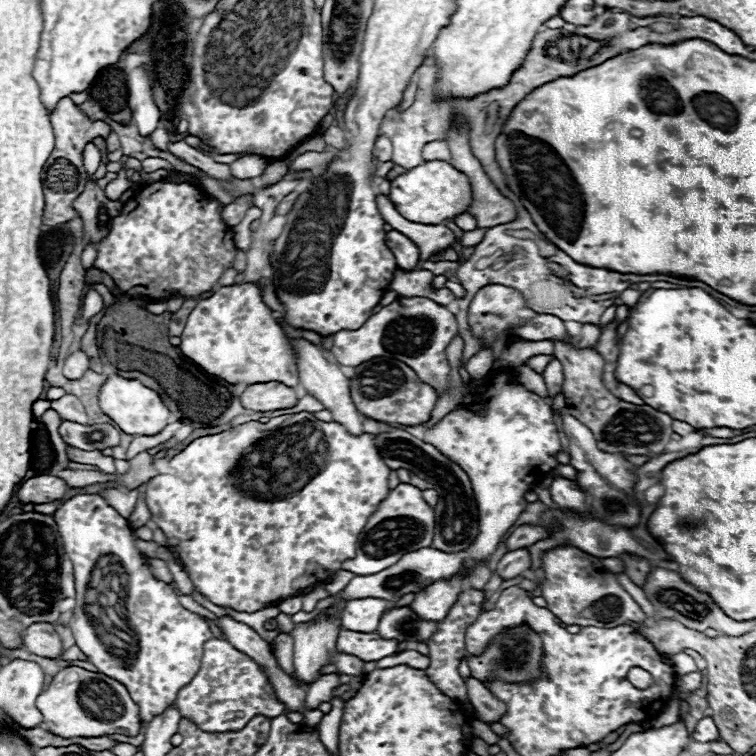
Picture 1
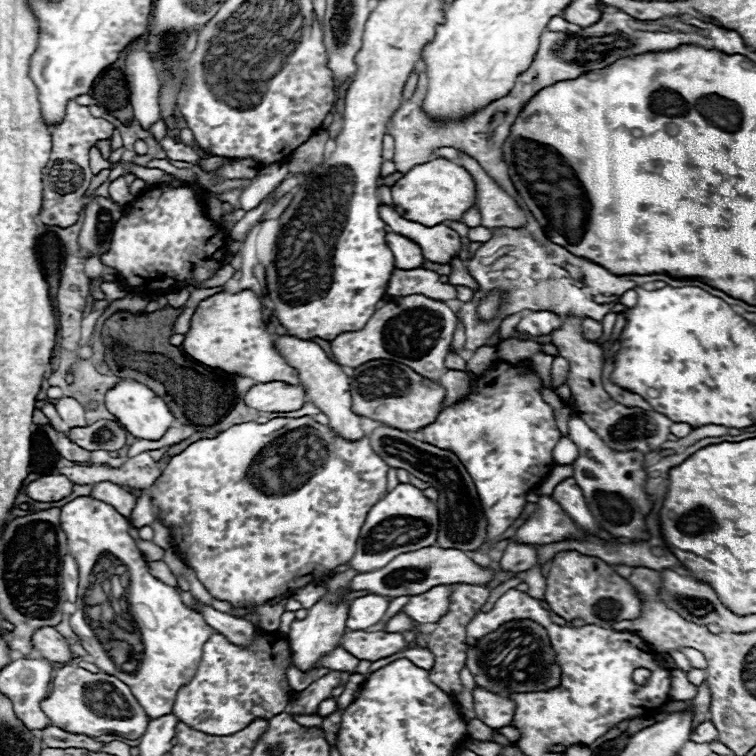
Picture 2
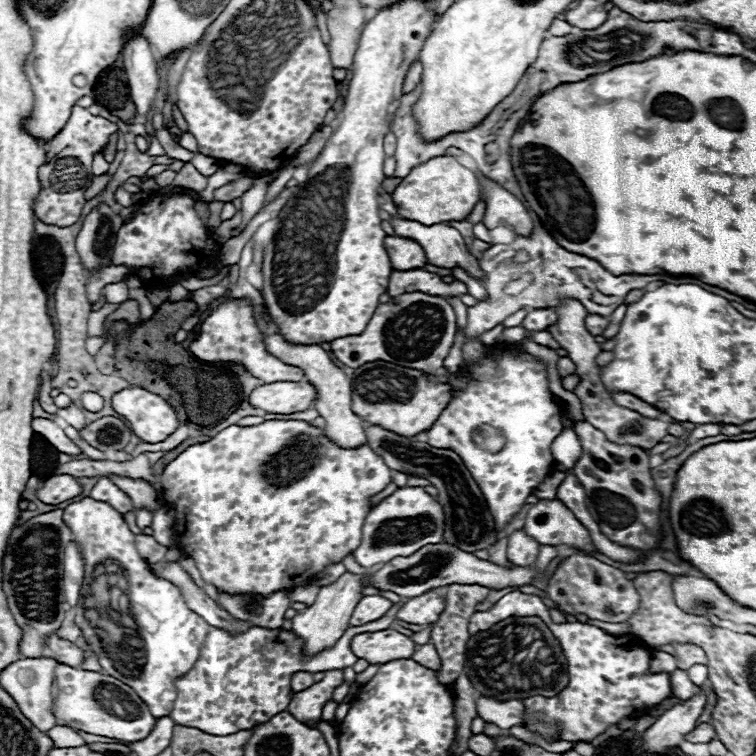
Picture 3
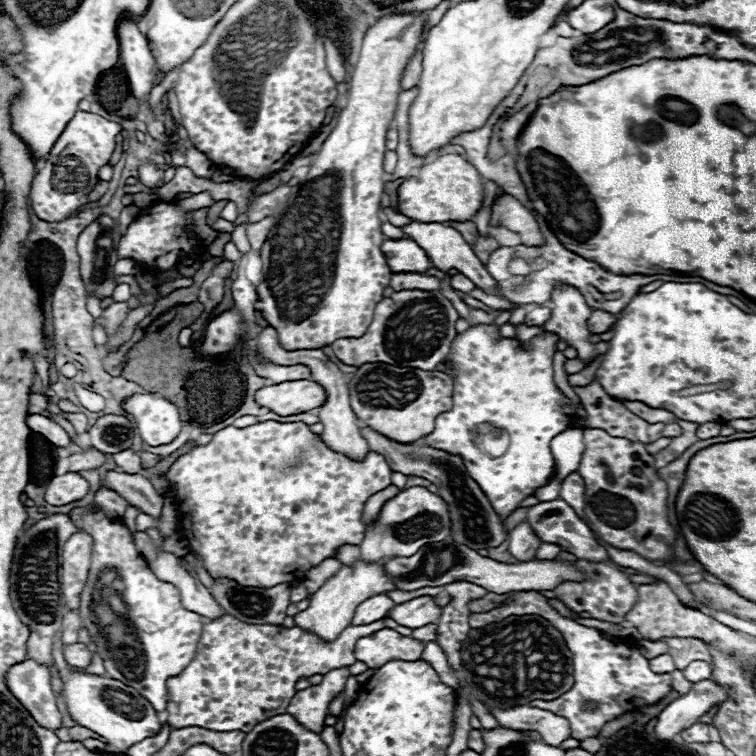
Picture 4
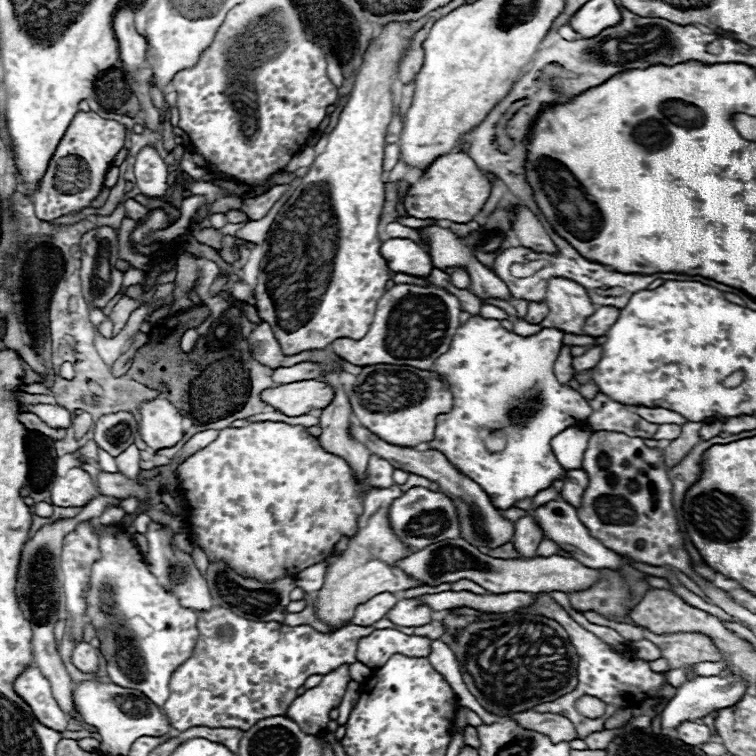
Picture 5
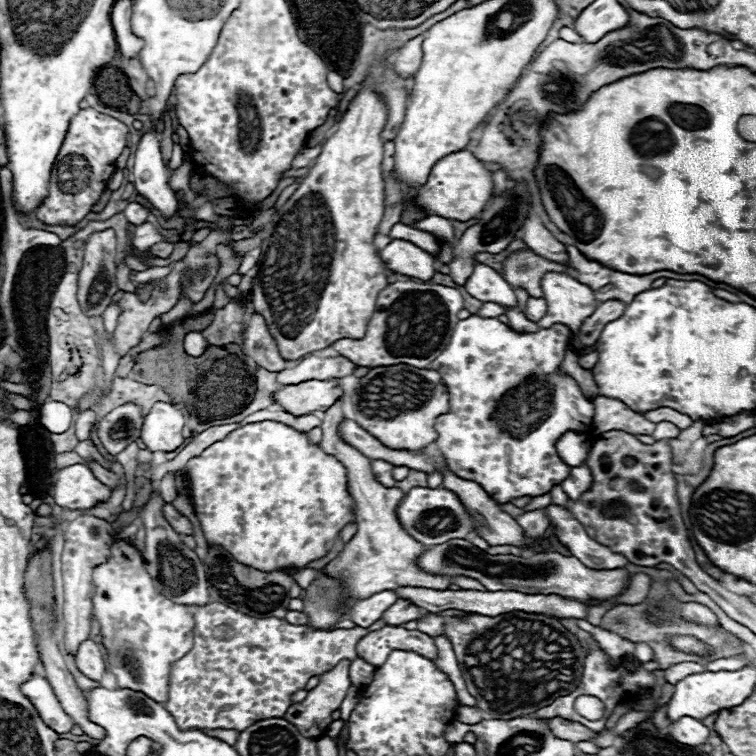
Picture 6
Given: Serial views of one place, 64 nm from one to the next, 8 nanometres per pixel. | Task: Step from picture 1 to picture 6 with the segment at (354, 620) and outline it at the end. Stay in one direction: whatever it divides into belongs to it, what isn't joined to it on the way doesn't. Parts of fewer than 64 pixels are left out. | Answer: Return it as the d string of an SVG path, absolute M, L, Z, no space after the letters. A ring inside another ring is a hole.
M382 590L376 592L364 600L354 602L352 610L350 610L350 620L354 624L360 624L362 628L372 626L376 620L382 618L382 614L398 600L398 596L392 590Z

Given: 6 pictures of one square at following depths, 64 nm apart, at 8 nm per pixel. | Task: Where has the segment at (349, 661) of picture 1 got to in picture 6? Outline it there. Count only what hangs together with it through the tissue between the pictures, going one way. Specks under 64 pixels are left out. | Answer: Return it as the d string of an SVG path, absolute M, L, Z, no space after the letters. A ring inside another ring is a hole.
M210 602L206 606L192 606L194 618L194 644L192 650L172 664L170 672L170 696L164 708L172 714L180 730L200 728L200 730L246 730L258 720L282 718L290 698L296 690L304 688L312 676L320 676L328 668L334 668L340 660L356 658L356 644L360 636L366 636L368 630L356 626L350 630L332 630L320 632L308 626L290 624L282 618L254 618L240 610L228 608L220 602Z

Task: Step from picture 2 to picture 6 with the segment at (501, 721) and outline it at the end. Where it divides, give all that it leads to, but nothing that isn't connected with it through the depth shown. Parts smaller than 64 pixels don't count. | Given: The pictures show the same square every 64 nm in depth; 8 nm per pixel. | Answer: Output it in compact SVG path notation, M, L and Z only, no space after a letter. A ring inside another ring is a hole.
M550 718L548 726L554 732L554 736L564 738L564 740L572 740L572 742L592 740L592 738L598 736L598 732L592 732L578 722L570 722L570 720L564 720L564 718Z

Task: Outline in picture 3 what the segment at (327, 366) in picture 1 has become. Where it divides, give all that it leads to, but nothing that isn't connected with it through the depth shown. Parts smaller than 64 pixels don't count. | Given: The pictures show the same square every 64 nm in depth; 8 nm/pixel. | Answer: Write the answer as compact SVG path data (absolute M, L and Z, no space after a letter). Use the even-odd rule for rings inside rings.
M280 334L264 336L264 344L266 344L266 350L268 350L272 356L276 356L278 360L282 360L284 364L300 366L300 368L306 372L306 380L308 380L310 384L314 384L314 388L318 390L318 400L314 402L314 408L316 408L318 414L326 420L324 434L328 436L328 440L332 440L332 442L338 444L340 448L360 448L362 444L366 444L362 420L360 420L360 416L356 416L356 414L350 410L350 404L352 404L352 398L350 398L350 380L348 380L348 376L330 360L330 356L328 356L320 346L292 346L292 344L288 344Z

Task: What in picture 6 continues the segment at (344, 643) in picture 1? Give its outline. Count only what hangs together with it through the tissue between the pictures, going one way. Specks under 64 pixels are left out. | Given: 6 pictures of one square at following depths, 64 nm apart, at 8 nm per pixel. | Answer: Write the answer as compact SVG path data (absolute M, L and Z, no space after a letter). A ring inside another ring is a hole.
M384 626L382 630L366 634L356 646L358 654L374 666L384 664L386 656L396 648L420 652L420 656L428 656L430 660L438 658L432 636L418 630L406 630L404 626Z

